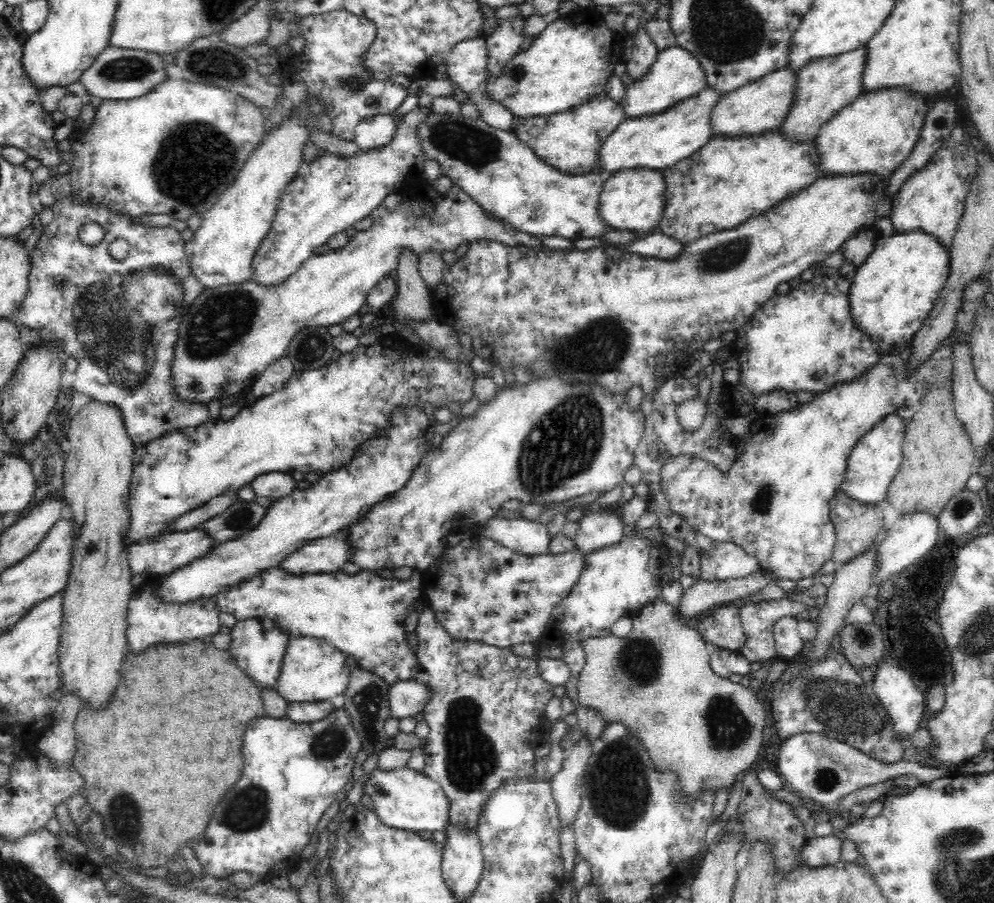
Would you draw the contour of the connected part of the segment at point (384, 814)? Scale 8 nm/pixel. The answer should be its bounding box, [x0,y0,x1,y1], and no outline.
[364,766,449,831]

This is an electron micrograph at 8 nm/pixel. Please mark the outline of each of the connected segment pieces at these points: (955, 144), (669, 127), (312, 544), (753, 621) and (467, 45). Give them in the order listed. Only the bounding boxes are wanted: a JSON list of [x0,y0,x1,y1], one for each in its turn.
[[889,124,978,248],[597,86,726,175],[279,535,352,576],[740,597,808,664],[446,37,487,105]]

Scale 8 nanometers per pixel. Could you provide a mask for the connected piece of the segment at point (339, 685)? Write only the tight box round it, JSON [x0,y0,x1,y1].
[274,636,352,703]

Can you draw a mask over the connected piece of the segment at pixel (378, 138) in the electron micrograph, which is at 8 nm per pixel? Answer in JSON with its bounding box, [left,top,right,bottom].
[354,115,397,151]

